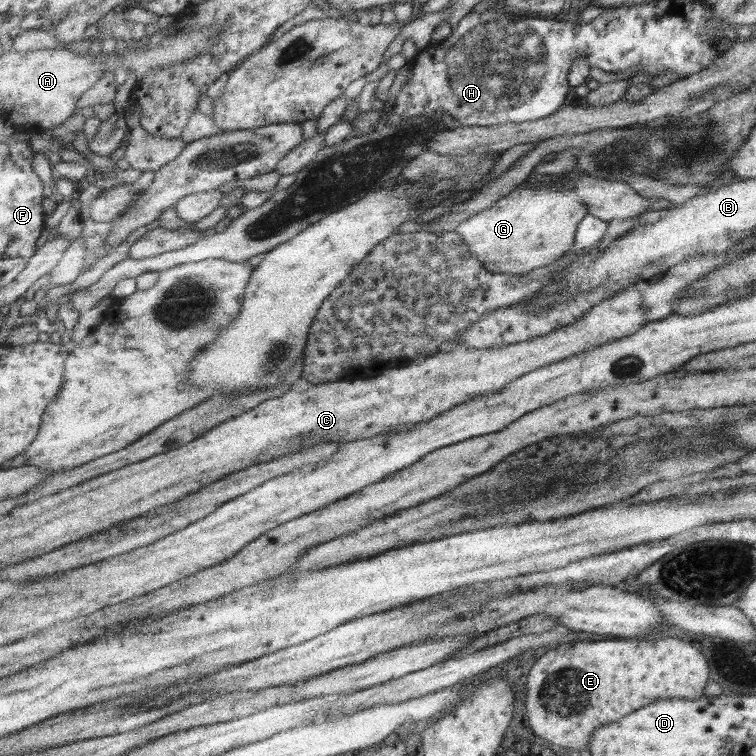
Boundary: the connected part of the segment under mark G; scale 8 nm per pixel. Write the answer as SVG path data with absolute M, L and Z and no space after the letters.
M551 180L549 184L543 186L533 186L526 181L507 196L494 202L491 208L461 222L461 226L456 231L463 235L473 255L489 272L523 275L557 263L575 246L579 225L589 214L589 208L579 200L579 194L575 194L573 188L563 188L561 181L563 180Z

